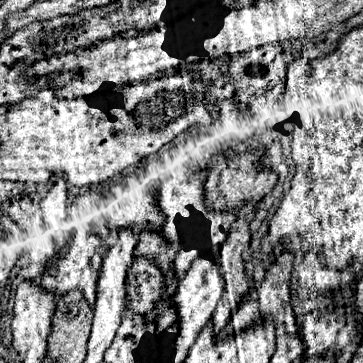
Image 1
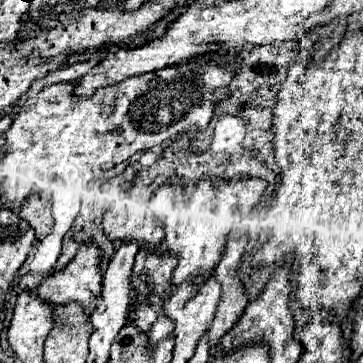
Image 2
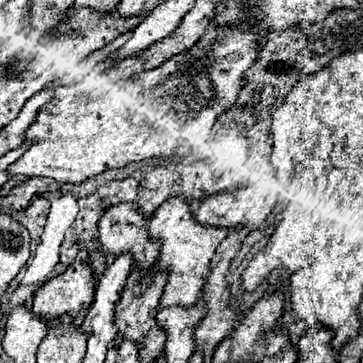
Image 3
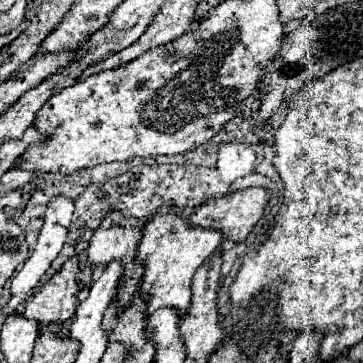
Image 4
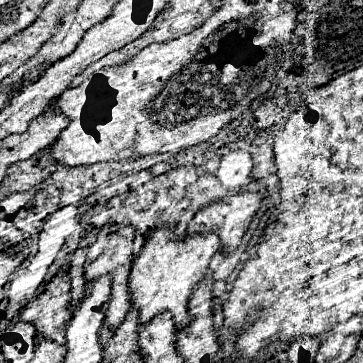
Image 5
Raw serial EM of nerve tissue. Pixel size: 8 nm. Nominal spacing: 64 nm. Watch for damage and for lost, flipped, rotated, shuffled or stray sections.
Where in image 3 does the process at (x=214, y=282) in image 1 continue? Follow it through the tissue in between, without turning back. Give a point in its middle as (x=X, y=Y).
(x=176, y=322)

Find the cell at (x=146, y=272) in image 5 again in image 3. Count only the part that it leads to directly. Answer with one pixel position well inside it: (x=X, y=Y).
(x=186, y=250)

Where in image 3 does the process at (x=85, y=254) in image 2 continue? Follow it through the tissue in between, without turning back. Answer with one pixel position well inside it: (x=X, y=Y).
(x=71, y=294)

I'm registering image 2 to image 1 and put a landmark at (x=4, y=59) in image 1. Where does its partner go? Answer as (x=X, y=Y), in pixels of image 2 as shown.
(x=2, y=56)

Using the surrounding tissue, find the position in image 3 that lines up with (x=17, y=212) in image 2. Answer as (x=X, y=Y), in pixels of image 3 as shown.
(x=14, y=215)

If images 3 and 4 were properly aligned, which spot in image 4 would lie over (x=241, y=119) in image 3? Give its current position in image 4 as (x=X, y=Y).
(x=246, y=121)

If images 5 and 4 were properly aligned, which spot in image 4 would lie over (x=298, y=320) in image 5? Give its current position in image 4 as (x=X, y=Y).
(x=298, y=320)

